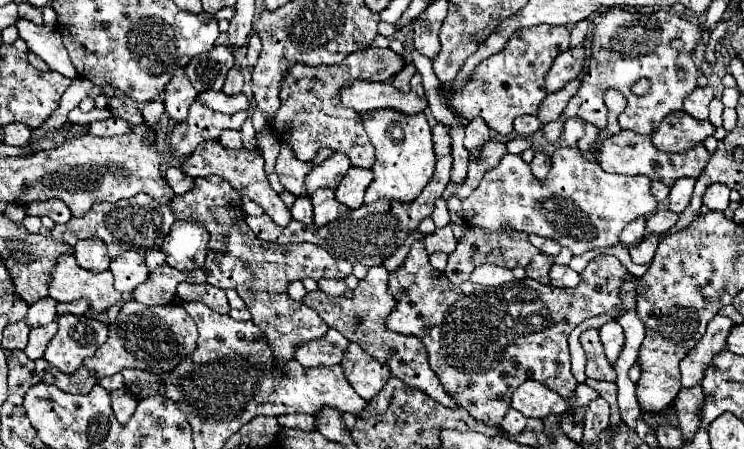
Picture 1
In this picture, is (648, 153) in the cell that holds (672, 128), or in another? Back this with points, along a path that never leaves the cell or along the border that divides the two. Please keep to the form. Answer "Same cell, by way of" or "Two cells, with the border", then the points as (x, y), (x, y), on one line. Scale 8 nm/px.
Two cells, with the border (652, 137), (654, 146), (657, 146), (658, 150), (663, 150), (664, 152), (676, 153), (682, 150), (690, 150), (691, 147), (704, 143)

